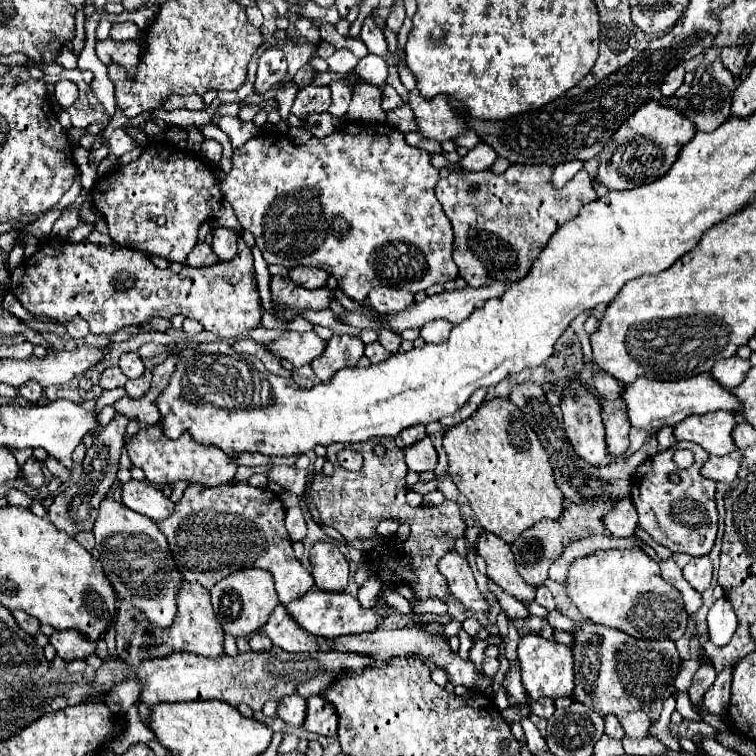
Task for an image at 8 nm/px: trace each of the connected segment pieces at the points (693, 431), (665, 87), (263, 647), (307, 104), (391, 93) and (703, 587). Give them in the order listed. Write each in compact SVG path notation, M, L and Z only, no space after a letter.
M711 411L705 415L691 415L673 427L677 441L693 441L711 455L727 455L735 451L731 429L737 425L729 411Z
M677 65L677 67L673 67L667 75L665 75L665 79L663 79L663 85L661 85L661 93L665 95L665 97L671 97L681 85L683 85L683 75L685 75L685 69L683 69L683 65Z
M253 633L249 645L251 645L253 651L267 651L267 649L273 647L273 645L271 645L271 639L269 639L267 635L263 635L263 633Z
M309 85L303 87L293 103L293 115L305 117L309 113L323 113L331 105L331 93L329 87L319 87L319 85Z
M385 85L383 87L383 99L381 99L381 107L383 111L389 111L389 109L395 109L403 103L403 99L397 95L397 91L391 87L391 85Z
M693 557L685 567L683 567L683 579L699 593L707 591L711 587L711 559L705 557Z

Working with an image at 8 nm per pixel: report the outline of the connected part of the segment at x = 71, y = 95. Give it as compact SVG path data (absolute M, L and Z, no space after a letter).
M63 79L63 81L55 83L55 99L57 99L57 103L63 109L69 107L69 105L73 105L77 101L77 97L79 97L79 89L77 89L77 85L73 81Z

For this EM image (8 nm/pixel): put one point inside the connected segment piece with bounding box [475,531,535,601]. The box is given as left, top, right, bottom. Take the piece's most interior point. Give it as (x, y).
(500, 564)

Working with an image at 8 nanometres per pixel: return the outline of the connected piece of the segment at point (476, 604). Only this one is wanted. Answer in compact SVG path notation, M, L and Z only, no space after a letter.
M455 549L447 551L439 563L437 563L439 573L447 579L449 591L471 611L485 611L489 603L483 599L475 585L473 571L463 555L459 555Z

